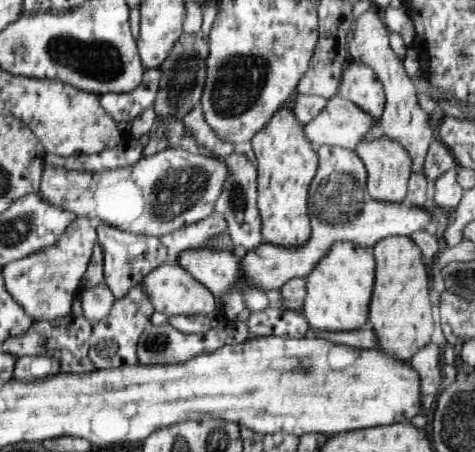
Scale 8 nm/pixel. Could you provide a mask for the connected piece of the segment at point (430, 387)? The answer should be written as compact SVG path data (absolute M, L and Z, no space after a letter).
M430 342L424 349L420 349L408 361L420 375L422 386L422 415L427 415L431 410L432 404L436 401L443 381L443 375L440 373L440 348Z

